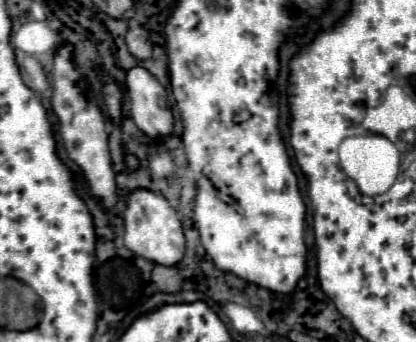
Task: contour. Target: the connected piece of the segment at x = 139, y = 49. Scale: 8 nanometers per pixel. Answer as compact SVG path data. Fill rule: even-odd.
M128 20L128 32L126 32L126 46L128 50L138 58L150 58L152 56L152 44L148 40L148 32L134 20Z

